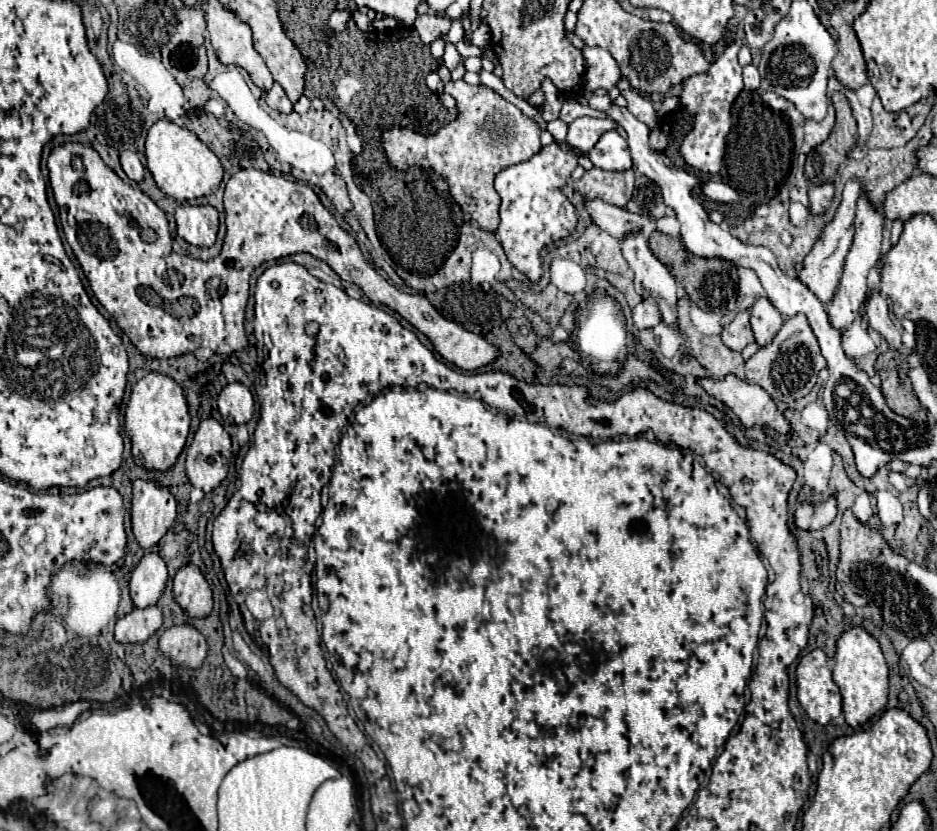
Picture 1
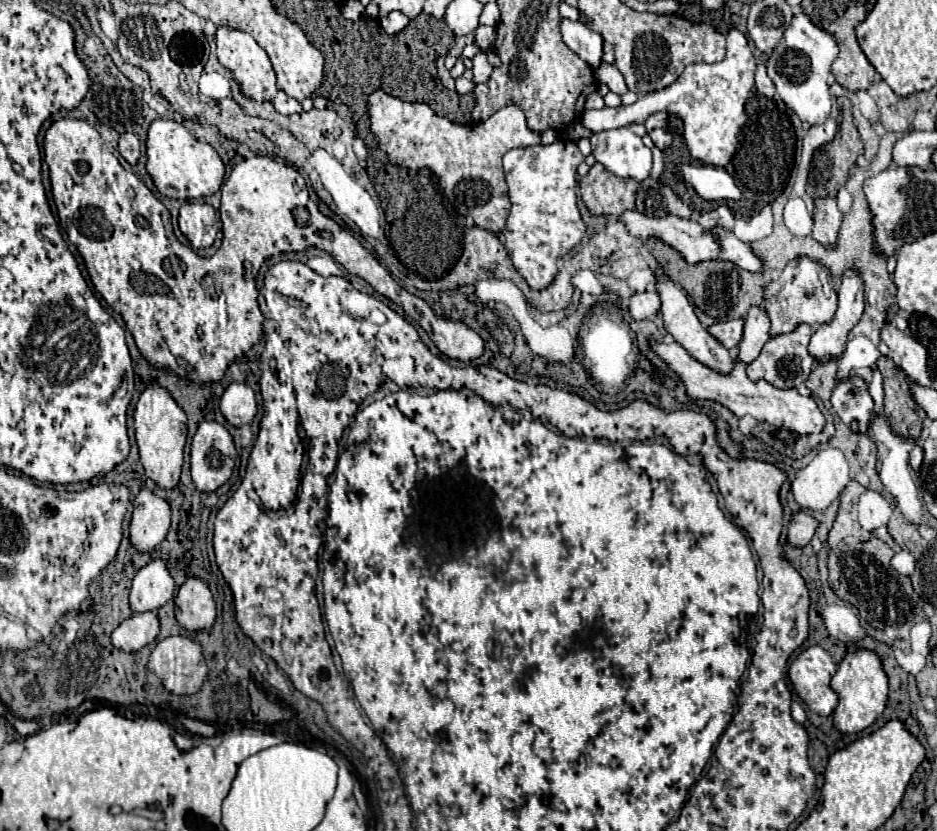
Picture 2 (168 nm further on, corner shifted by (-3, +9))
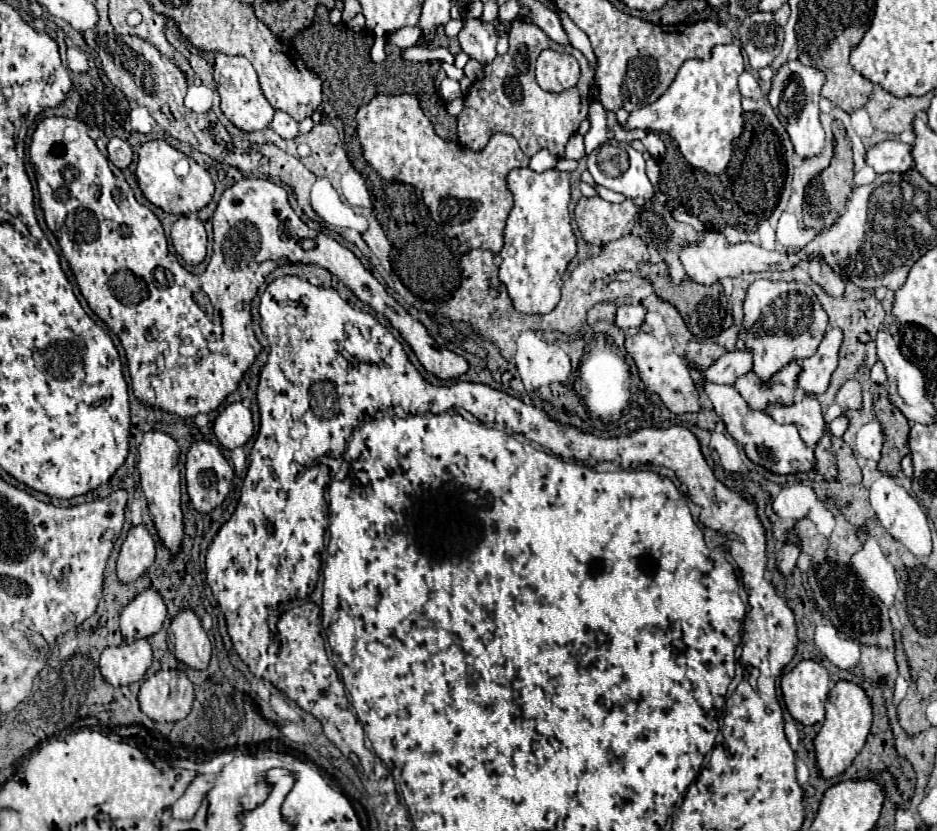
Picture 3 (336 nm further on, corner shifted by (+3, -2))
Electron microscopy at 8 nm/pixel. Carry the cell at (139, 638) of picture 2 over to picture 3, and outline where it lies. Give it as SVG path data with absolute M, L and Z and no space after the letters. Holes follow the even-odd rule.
M137 639L135 643L107 647L101 653L99 669L105 683L113 687L125 687L137 683L145 677L151 667L151 645L147 639Z

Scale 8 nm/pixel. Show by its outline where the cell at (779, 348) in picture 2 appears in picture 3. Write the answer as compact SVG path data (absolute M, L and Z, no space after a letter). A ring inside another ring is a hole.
M789 363L787 367L783 367L783 371L779 371L779 375L773 375L767 383L759 383L759 379L755 379L755 373L751 371L739 377L733 387L753 411L765 411L769 403L791 405L799 371L801 369L797 363Z

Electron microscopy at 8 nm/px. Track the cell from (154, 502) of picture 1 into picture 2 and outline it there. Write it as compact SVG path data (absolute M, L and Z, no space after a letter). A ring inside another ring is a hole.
M141 488L133 502L131 518L131 542L139 552L149 552L161 544L169 532L171 508L169 502L155 492Z

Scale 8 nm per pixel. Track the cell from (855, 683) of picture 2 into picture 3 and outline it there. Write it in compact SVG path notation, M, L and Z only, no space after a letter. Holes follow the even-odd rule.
M839 681L839 683L833 685L825 709L827 709L825 723L819 729L817 737L813 739L815 765L817 765L819 775L823 779L833 779L833 777L843 775L845 769L857 757L857 753L863 749L865 739L867 739L869 729L871 729L873 711L871 711L871 703L869 703L867 693L861 687L857 687L857 685L849 683L849 681Z

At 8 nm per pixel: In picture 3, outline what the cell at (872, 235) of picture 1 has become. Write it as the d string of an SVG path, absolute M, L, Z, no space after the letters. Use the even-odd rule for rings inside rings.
M829 329L829 333L819 343L815 355L799 361L801 373L797 377L797 387L813 395L821 395L827 391L831 373L837 367L837 355L839 355L841 341L843 341L843 333L839 329Z

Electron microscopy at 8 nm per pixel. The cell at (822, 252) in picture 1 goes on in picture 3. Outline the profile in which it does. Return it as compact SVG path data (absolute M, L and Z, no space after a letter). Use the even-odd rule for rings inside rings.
M757 279L747 291L743 311L745 317L739 329L737 347L747 349L753 355L753 373L763 383L767 383L787 363L811 357L817 351L827 327L827 313L819 307L811 287L803 283Z

